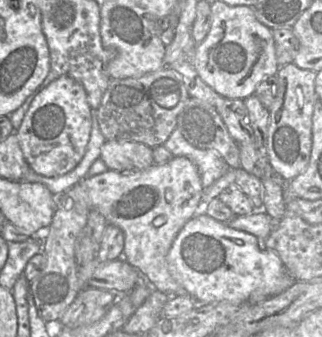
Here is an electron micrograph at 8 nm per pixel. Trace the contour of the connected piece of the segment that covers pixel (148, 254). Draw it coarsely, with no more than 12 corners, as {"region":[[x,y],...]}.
{"region":[[174,156],[85,177],[91,209],[125,236],[123,259],[169,296],[167,255],[204,187]]}

